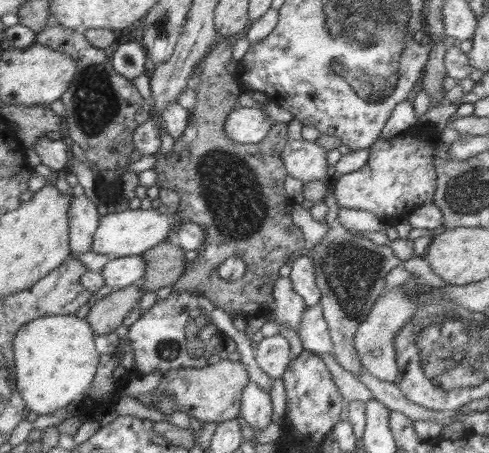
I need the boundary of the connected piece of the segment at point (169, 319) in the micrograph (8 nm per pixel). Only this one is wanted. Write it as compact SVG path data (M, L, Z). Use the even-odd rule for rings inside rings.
M172 291L167 298L158 298L147 312L143 312L140 318L128 327L127 339L134 350L134 362L140 376L153 373L163 375L178 368L206 367L206 364L198 364L198 360L194 360L188 353L184 328L190 318L206 312L210 314L214 308L211 300L188 291Z

